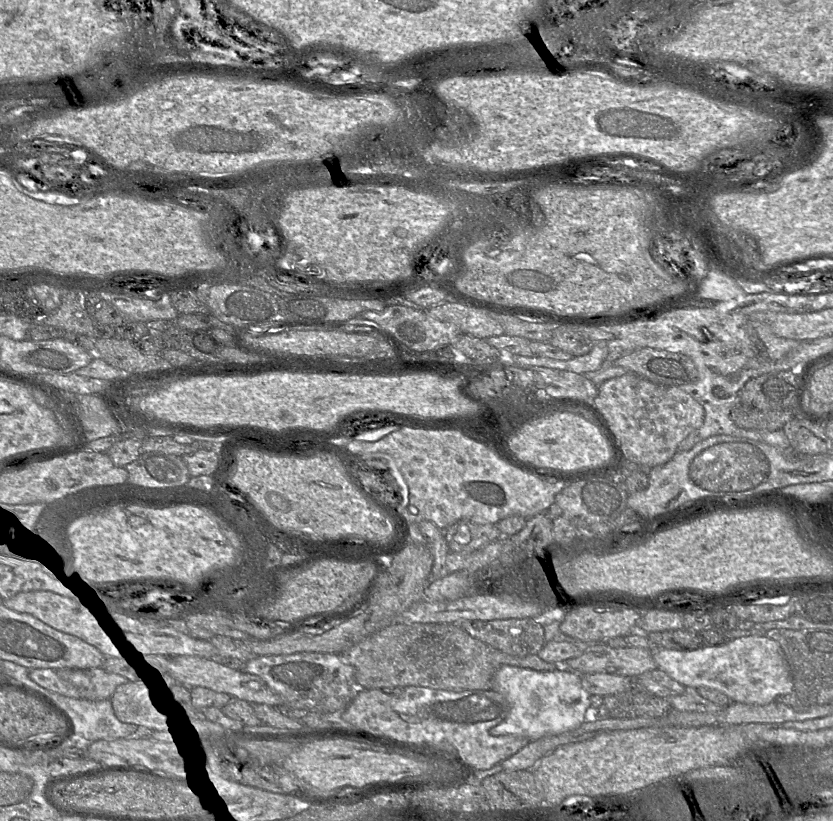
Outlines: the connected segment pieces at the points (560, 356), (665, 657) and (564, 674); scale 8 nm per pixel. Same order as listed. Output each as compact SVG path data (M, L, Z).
M500 335L492 336L486 341L499 351L507 351L514 355L532 357L546 357L557 360L571 360L574 358L569 353L554 347L549 342L537 342L518 336Z
M766 635L738 637L721 645L702 645L694 650L654 648L657 669L685 687L718 690L733 702L766 705L793 689L789 665L779 643Z
M503 665L495 672L491 689L502 694L509 704L508 716L490 729L493 736L520 735L533 741L574 730L590 718L591 695L582 687L582 676L565 667L536 671Z

